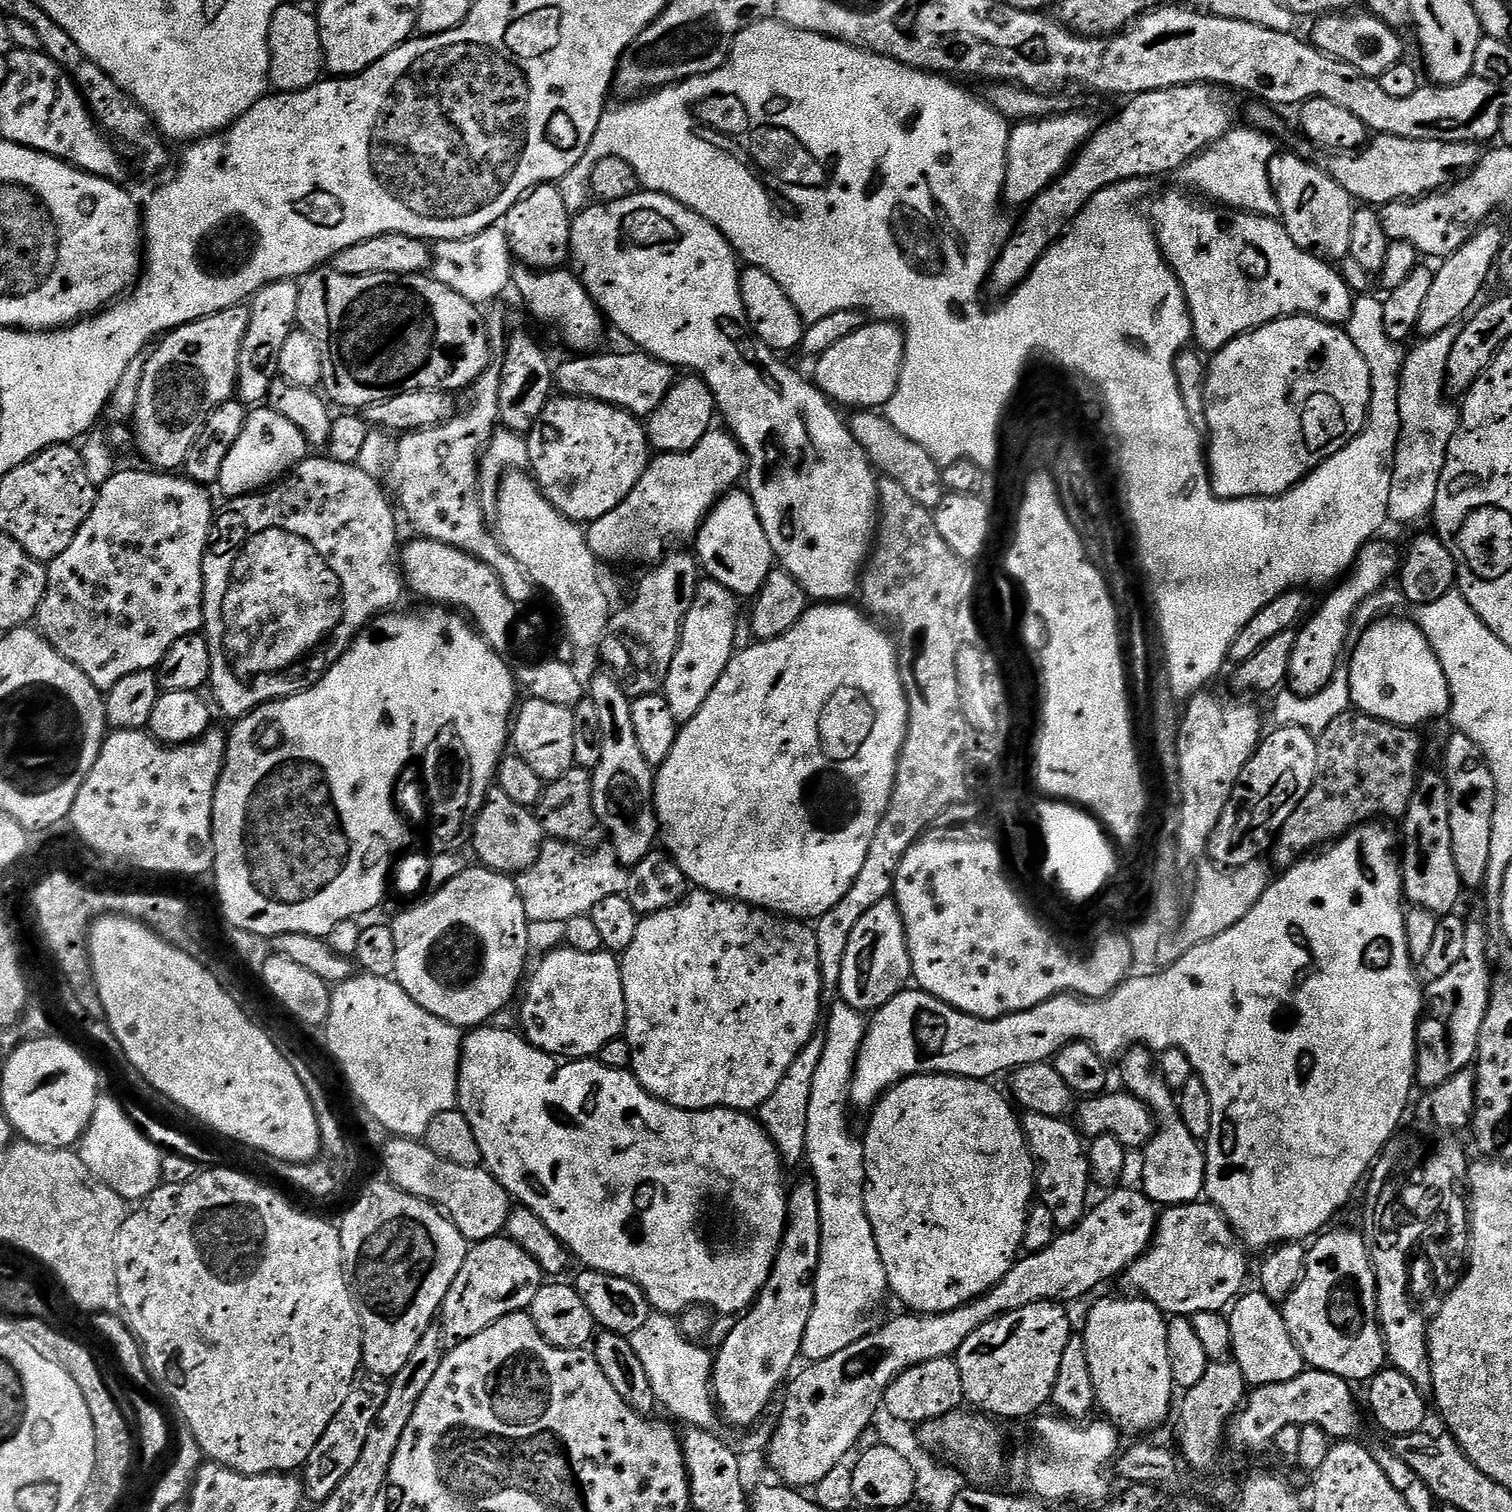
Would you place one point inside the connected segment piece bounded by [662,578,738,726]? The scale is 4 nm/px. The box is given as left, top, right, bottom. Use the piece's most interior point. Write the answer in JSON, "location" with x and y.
{"location":[709,629]}

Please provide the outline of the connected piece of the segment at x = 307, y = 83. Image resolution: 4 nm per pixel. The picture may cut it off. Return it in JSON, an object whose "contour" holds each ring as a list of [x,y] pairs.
{"contour":[[[281,3],[270,22],[268,35],[270,46],[270,70],[268,78],[277,93],[301,92],[320,83],[325,75],[324,51],[318,22],[311,11],[299,8],[296,4]]]}

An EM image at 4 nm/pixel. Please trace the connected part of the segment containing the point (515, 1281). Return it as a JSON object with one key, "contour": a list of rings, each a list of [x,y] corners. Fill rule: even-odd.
{"contour":[[[507,1235],[473,1243],[438,1313],[438,1327],[444,1333],[445,1341],[452,1346],[461,1344],[474,1338],[474,1334],[482,1334],[486,1326],[494,1326],[494,1322],[515,1312],[531,1309],[541,1283],[538,1262]]]}

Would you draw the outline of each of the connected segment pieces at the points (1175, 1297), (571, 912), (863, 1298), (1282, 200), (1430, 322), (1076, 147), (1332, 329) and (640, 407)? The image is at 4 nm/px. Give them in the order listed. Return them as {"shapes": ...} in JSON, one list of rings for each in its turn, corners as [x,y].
{"shapes":[[[[1173,1204],[1159,1213],[1151,1246],[1128,1267],[1122,1280],[1172,1318],[1224,1312],[1245,1291],[1247,1254],[1240,1237],[1215,1204]]],[[[548,838],[544,841],[538,862],[529,871],[519,873],[516,881],[529,923],[545,921],[568,923],[570,918],[589,915],[603,898],[624,895],[629,886],[628,873],[629,871],[620,863],[611,845],[603,844],[591,852],[566,843],[564,840]]],[[[836,1002],[832,1009],[827,1009],[826,1024],[828,1029],[822,1032],[824,1050],[822,1062],[814,1074],[814,1090],[810,1090],[810,1115],[806,1118],[806,1164],[812,1167],[811,1179],[816,1181],[816,1193],[822,1214],[822,1258],[818,1262],[818,1274],[814,1286],[814,1310],[810,1312],[810,1322],[806,1324],[806,1334],[802,1338],[802,1356],[805,1361],[815,1362],[830,1358],[830,1354],[838,1354],[838,1350],[846,1350],[854,1342],[868,1335],[877,1327],[876,1311],[889,1295],[890,1289],[886,1270],[882,1266],[882,1258],[878,1254],[878,1246],[874,1238],[874,1230],[870,1226],[870,1218],[864,1205],[864,1145],[848,1129],[848,1108],[850,1109],[850,1093],[852,1078],[856,1074],[856,1059],[868,1033],[869,1021],[865,1013],[843,1002]]],[[[1277,151],[1268,163],[1271,188],[1278,198],[1279,219],[1290,234],[1290,238],[1294,238],[1296,245],[1302,250],[1314,254],[1320,260],[1343,262],[1350,256],[1350,230],[1354,230],[1356,208],[1352,195],[1346,190],[1342,190],[1342,186],[1338,186],[1338,182],[1334,182],[1331,172],[1325,170],[1321,165],[1320,168],[1308,160],[1303,160],[1300,156],[1295,156],[1292,152]]],[[[1492,227],[1481,228],[1472,236],[1470,242],[1466,242],[1466,246],[1462,246],[1454,255],[1447,257],[1441,263],[1444,265],[1440,269],[1438,267],[1435,269],[1430,295],[1426,298],[1426,303],[1422,306],[1422,314],[1418,316],[1416,323],[1416,332],[1421,337],[1441,334],[1447,327],[1461,323],[1481,299],[1480,291],[1483,290],[1488,275],[1493,275],[1494,265],[1500,258],[1500,251],[1503,250],[1506,239],[1506,233],[1502,229]]],[[[1080,112],[1069,116],[1053,114],[1042,120],[1017,123],[1008,134],[1008,169],[1004,179],[1003,199],[1012,204],[1028,206],[1043,191],[1056,183],[1077,152],[1087,144],[1094,131],[1094,123]]],[[[1287,316],[1281,320],[1275,320],[1270,322],[1266,326],[1261,328],[1255,328],[1253,332],[1247,332],[1245,336],[1239,336],[1234,338],[1225,346],[1220,349],[1211,357],[1208,364],[1208,430],[1206,433],[1206,467],[1210,473],[1210,479],[1212,482],[1212,490],[1222,500],[1241,500],[1244,496],[1282,496],[1285,492],[1289,492],[1290,489],[1295,488],[1301,480],[1304,479],[1308,473],[1312,472],[1316,468],[1319,468],[1321,464],[1327,462],[1334,454],[1338,454],[1340,451],[1349,444],[1355,436],[1360,435],[1360,431],[1364,428],[1364,423],[1368,420],[1368,407],[1372,401],[1372,387],[1370,386],[1370,366],[1366,366],[1366,358],[1362,358],[1362,354],[1358,354],[1358,346],[1354,346],[1354,342],[1350,342],[1347,331],[1343,327],[1327,324],[1324,320],[1316,320],[1313,316]]],[[[631,350],[632,352],[604,352],[599,354],[580,354],[576,360],[568,360],[564,365],[557,367],[554,372],[554,384],[557,389],[561,388],[564,396],[574,396],[577,400],[597,400],[602,404],[609,404],[614,408],[621,408],[623,412],[637,418],[651,417],[656,412],[660,403],[666,398],[666,394],[672,385],[677,383],[678,372],[673,365],[656,360],[646,352]]]]}

